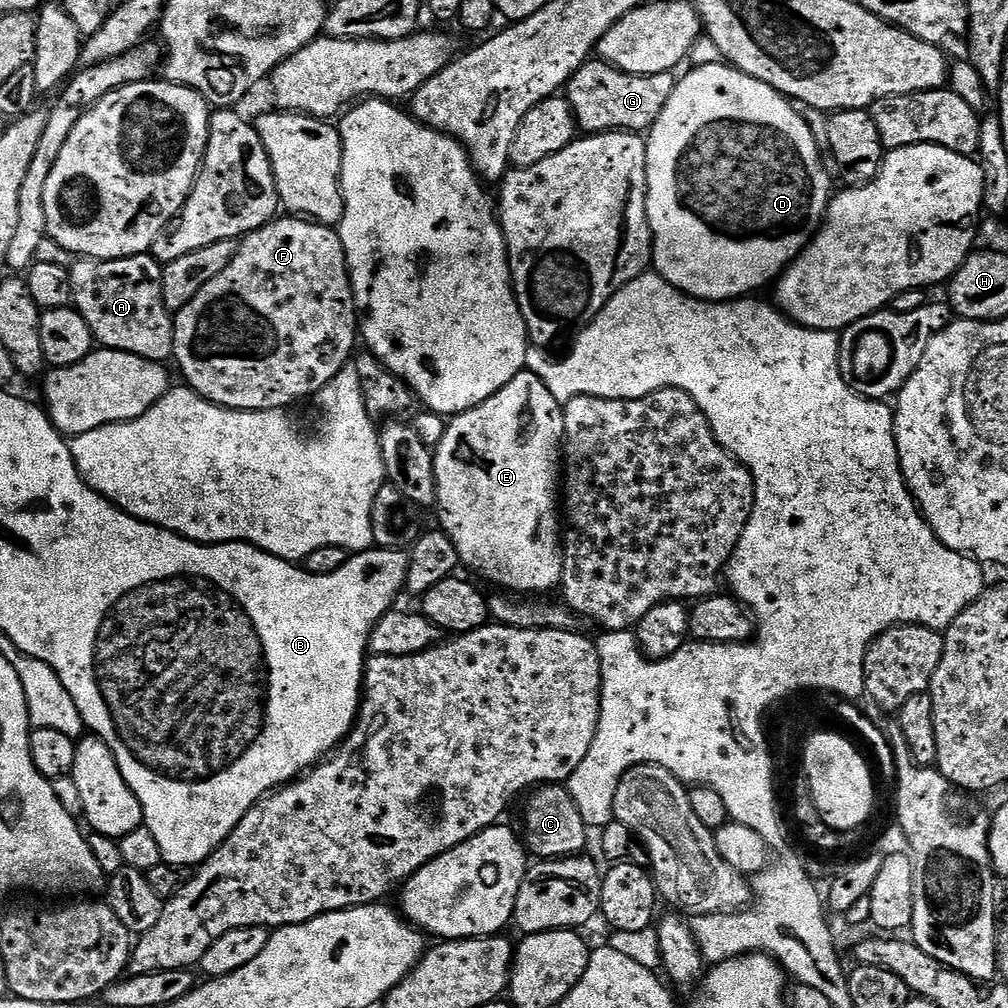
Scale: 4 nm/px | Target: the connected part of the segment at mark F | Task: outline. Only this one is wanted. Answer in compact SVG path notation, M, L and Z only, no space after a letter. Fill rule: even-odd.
M291 214L273 218L269 224L263 224L257 232L249 232L239 241L234 262L218 274L218 278L210 278L202 290L187 306L174 316L174 353L175 363L180 363L180 372L185 376L187 387L196 391L205 400L218 404L221 408L233 408L235 412L274 412L287 409L287 404L300 400L303 396L311 397L320 392L326 382L338 374L345 364L353 359L358 345L358 313L356 299L352 293L352 279L348 273L346 254L342 246L342 238L335 227L326 224L317 224L315 220L301 218Z

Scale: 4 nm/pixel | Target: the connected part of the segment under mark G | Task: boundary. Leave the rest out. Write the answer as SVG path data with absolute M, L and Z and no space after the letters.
M596 58L584 64L568 81L566 99L576 116L581 133L627 130L640 134L651 129L658 114L662 114L670 94L676 88L676 82L677 77L672 72L639 76L623 72L622 69Z

